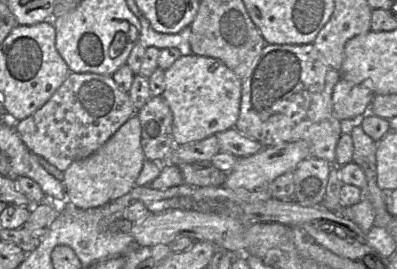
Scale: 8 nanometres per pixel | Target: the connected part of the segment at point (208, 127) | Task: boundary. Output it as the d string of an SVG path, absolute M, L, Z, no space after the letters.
M181 55L165 70L162 97L173 114L175 146L202 141L235 127L239 118L243 81L217 58Z

